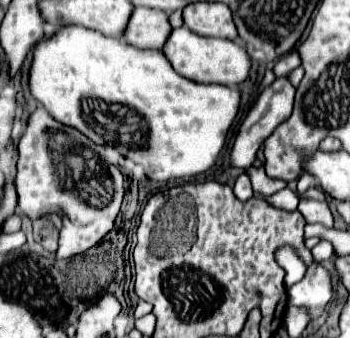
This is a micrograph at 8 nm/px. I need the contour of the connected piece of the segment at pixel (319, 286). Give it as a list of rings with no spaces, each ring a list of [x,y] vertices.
[[[312,263],[304,275],[304,279],[288,289],[288,305],[308,307],[310,319],[316,319],[326,303],[330,301],[332,275],[320,263]]]

